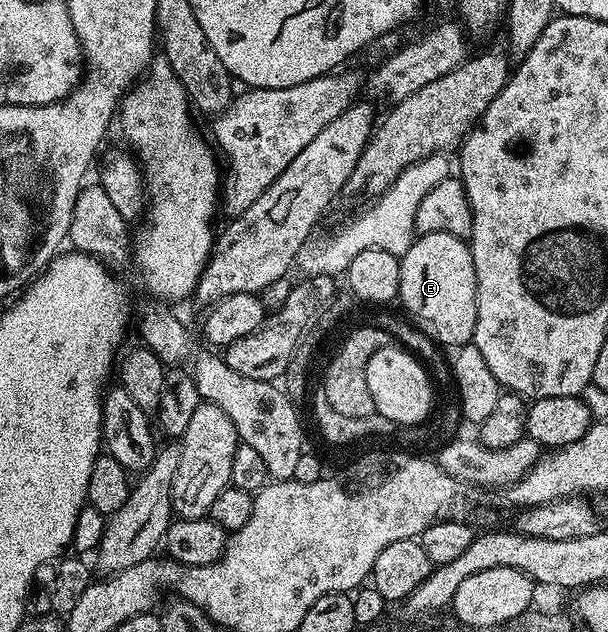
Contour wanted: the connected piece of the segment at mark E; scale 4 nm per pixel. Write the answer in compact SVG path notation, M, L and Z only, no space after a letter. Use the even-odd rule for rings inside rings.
M422 233L412 242L410 251L400 258L400 296L399 304L404 304L412 321L432 341L440 345L459 347L471 342L474 327L478 319L476 306L476 276L474 275L474 259L469 242L462 237L449 233Z

